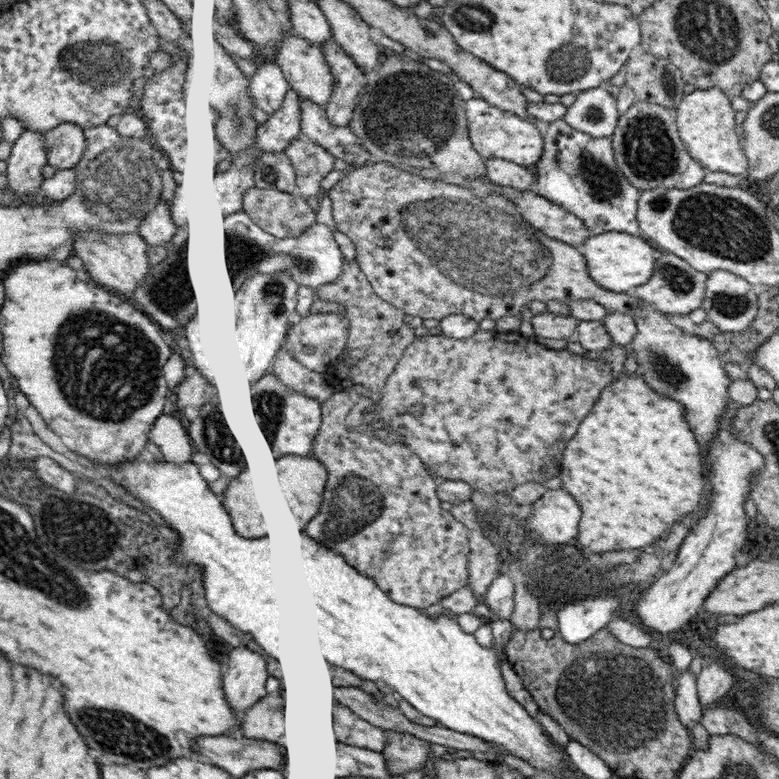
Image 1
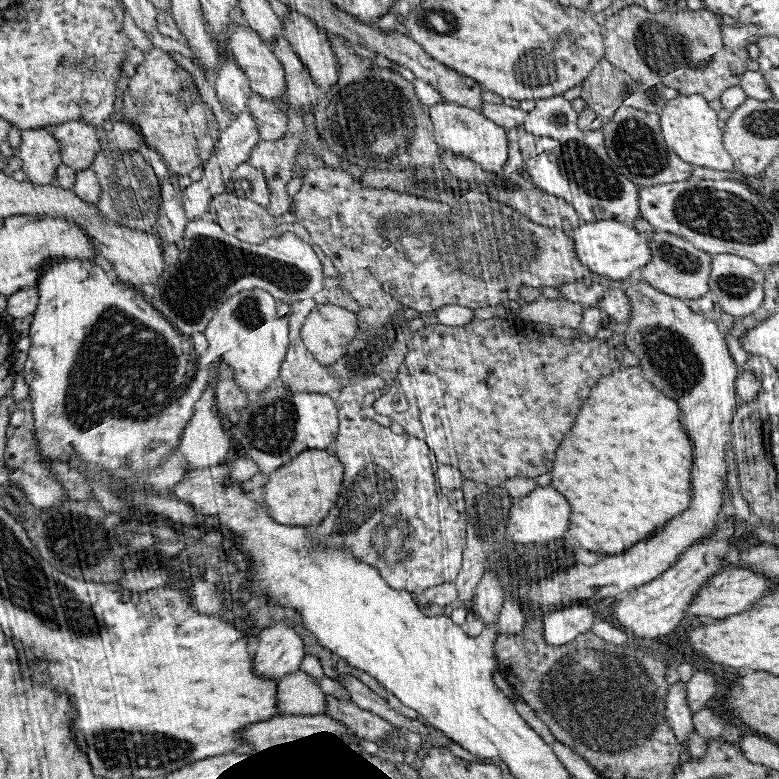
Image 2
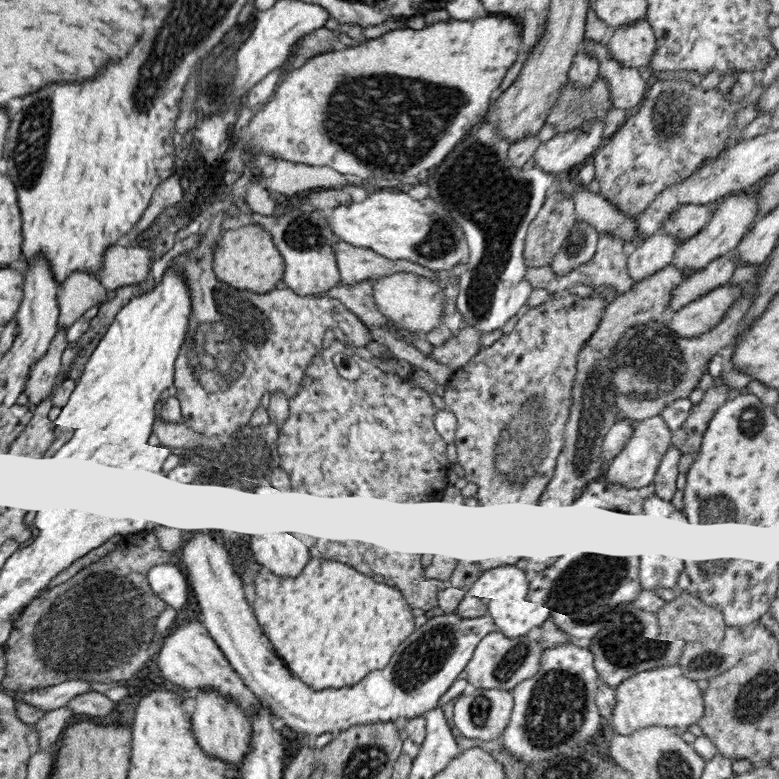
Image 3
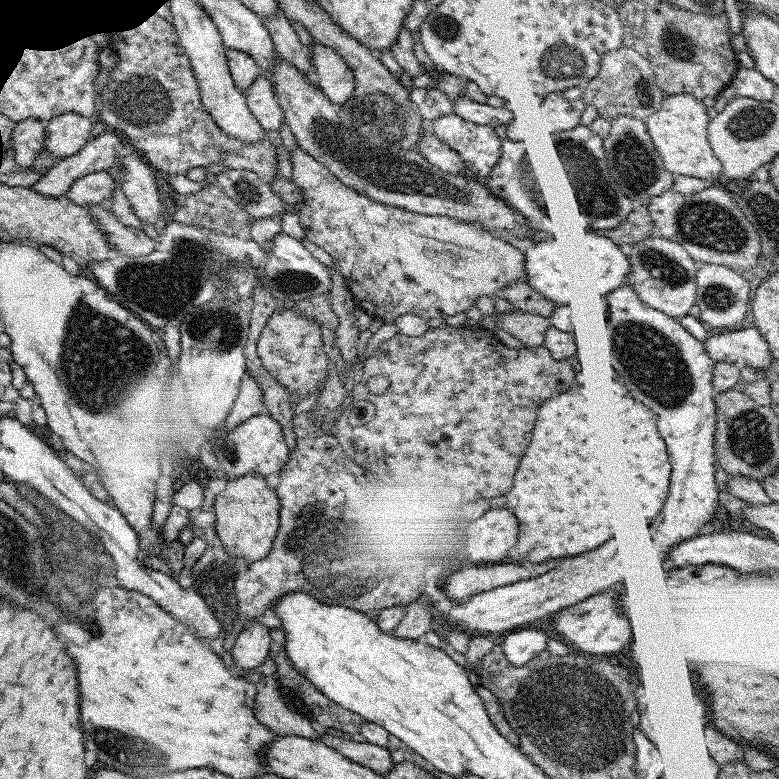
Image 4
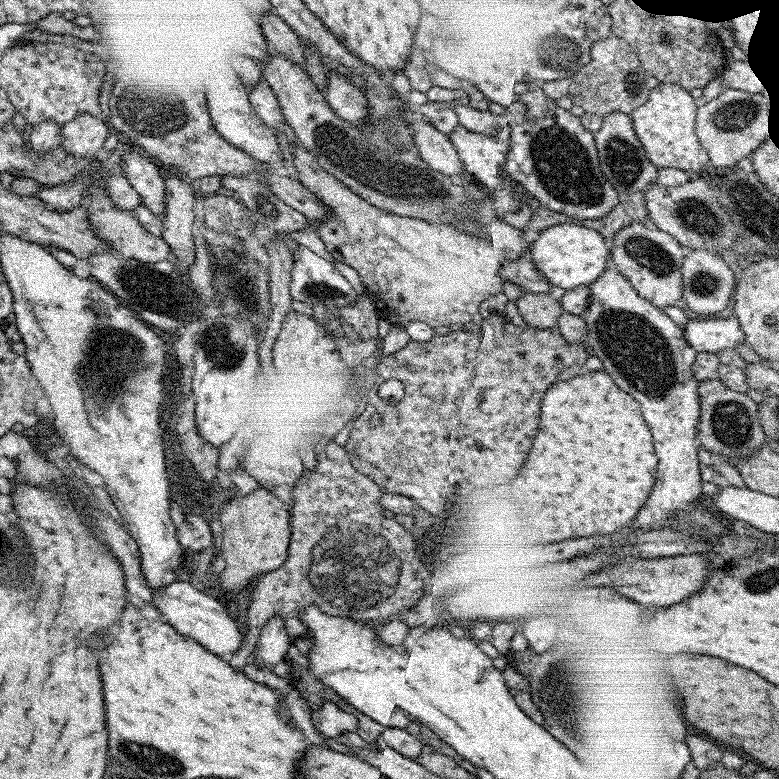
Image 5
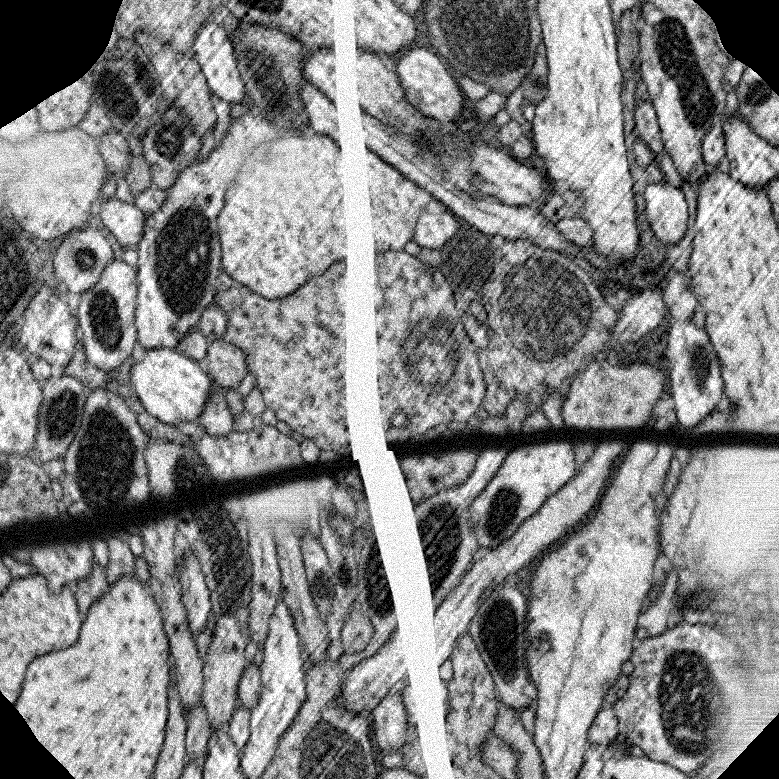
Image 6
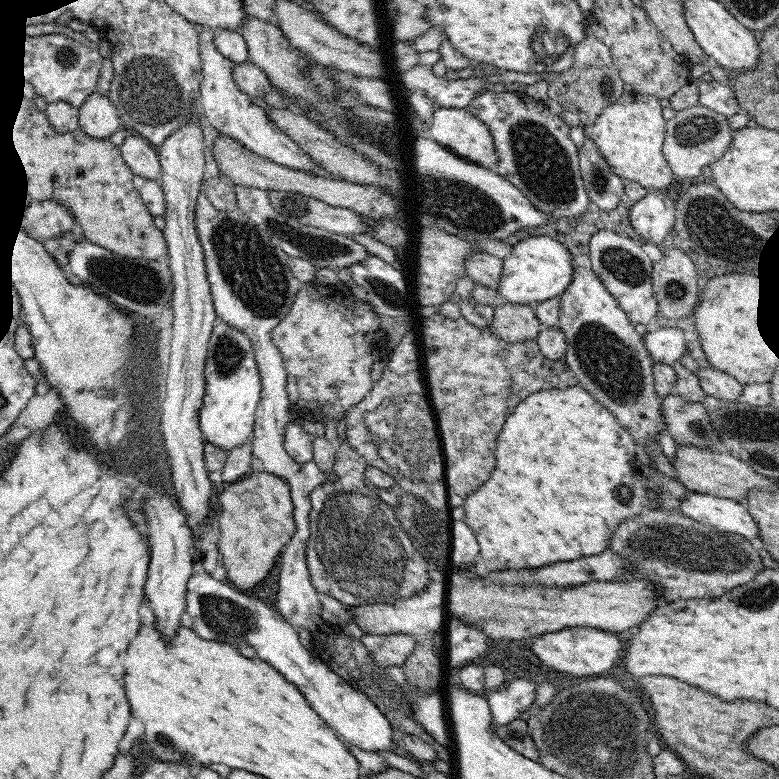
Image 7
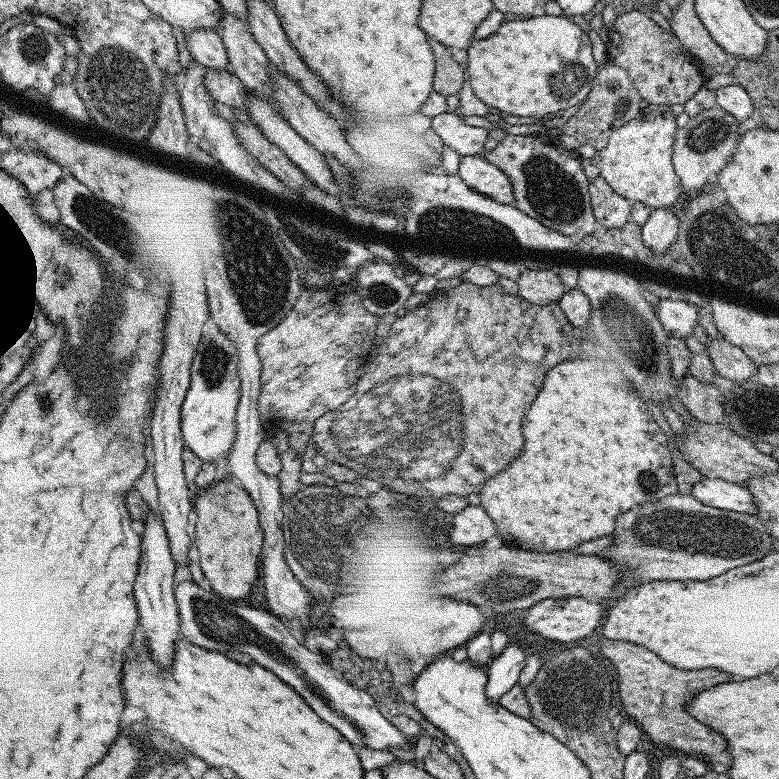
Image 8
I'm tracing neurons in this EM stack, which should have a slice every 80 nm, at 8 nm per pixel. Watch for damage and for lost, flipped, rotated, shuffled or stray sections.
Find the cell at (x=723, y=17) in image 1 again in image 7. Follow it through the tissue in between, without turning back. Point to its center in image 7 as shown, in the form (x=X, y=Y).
(x=643, y=57)

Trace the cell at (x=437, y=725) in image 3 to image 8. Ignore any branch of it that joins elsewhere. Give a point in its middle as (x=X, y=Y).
(x=676, y=318)

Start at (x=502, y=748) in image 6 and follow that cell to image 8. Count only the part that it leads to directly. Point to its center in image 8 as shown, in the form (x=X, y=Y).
(x=34, y=171)

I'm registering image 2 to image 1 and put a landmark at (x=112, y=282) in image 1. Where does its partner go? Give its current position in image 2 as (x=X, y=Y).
(x=144, y=287)

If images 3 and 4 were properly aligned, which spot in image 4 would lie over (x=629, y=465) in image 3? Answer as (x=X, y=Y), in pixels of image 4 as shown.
(x=479, y=152)

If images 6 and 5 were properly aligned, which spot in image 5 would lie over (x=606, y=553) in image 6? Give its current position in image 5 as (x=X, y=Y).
(x=114, y=408)

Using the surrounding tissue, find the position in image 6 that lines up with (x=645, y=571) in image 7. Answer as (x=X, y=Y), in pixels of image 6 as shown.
(x=315, y=96)

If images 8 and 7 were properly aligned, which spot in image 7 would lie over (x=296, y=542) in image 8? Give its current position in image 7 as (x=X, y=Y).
(x=322, y=539)

